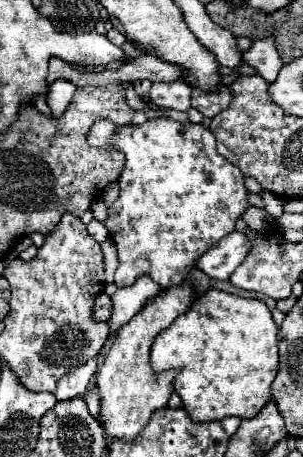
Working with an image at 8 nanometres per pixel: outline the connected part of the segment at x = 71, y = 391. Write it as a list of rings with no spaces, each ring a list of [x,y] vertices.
[[[95,357],[95,359],[89,359],[89,361],[83,363],[83,365],[79,365],[75,371],[67,373],[67,375],[59,381],[57,391],[55,391],[55,397],[57,397],[59,401],[63,401],[63,399],[71,399],[71,397],[81,395],[81,393],[85,391],[87,383],[89,383],[89,379],[91,379],[91,375],[93,375],[95,371],[97,371],[97,357]]]

